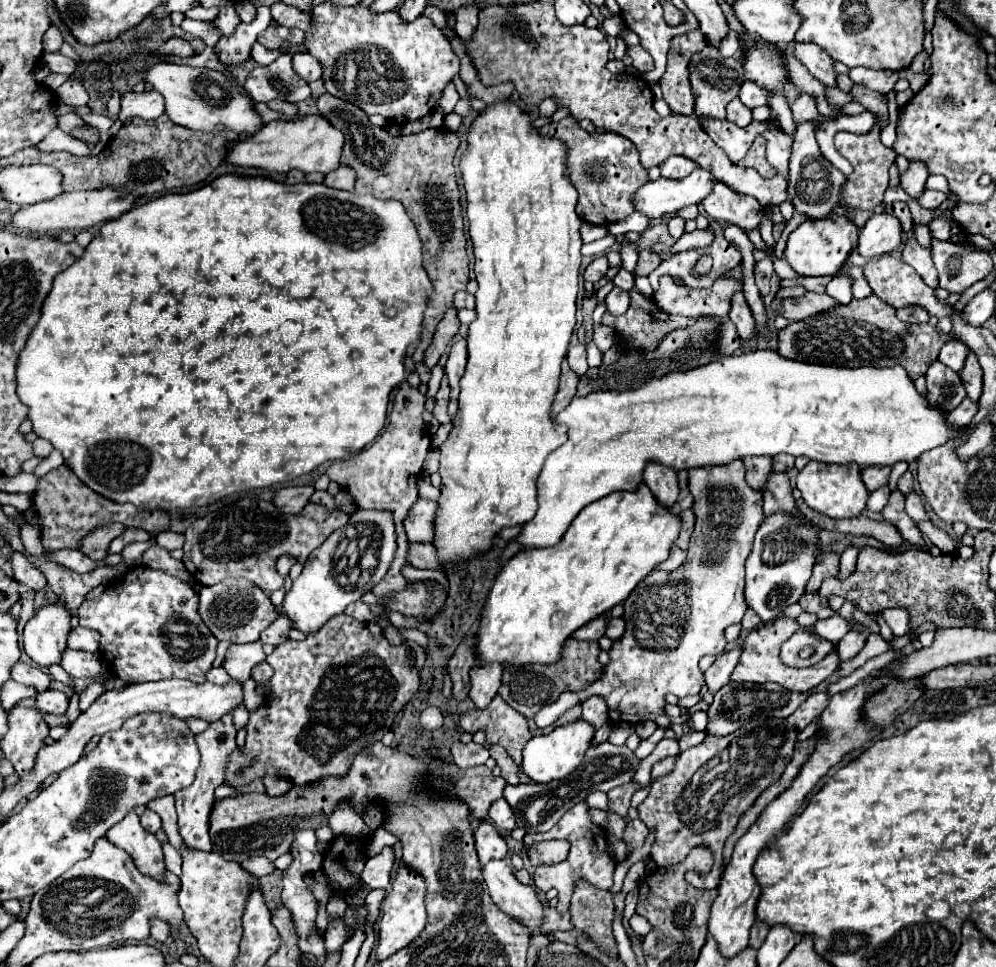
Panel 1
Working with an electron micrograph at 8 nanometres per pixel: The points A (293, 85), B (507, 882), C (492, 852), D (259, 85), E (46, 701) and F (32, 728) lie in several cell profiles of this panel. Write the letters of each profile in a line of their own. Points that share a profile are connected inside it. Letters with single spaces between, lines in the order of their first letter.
A D
B
C
E
F

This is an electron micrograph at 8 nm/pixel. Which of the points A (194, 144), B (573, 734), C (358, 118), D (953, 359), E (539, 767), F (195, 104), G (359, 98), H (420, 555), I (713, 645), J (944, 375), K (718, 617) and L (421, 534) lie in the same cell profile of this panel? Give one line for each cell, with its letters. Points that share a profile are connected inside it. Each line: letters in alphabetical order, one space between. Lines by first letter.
A
B E
C
D
F
G
H
I K
J
L

